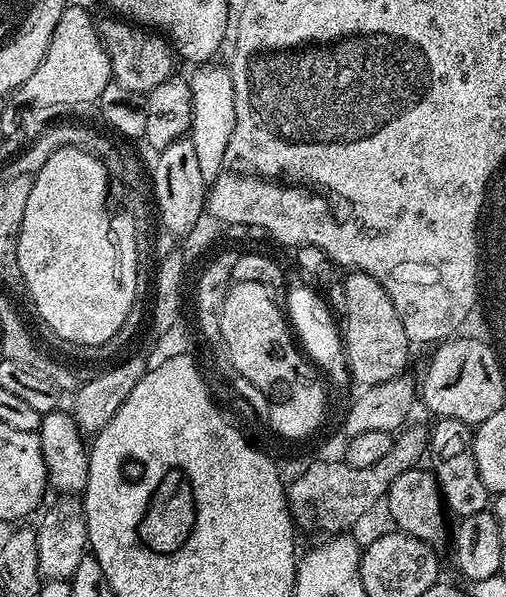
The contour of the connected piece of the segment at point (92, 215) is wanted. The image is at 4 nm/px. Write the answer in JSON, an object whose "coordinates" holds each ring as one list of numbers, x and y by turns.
{"coordinates":[[61,147,61,151,53,151,53,155,49,155,45,167,41,167,41,171,35,174,31,182,29,200,25,206,25,219,21,219,21,231,17,239,17,263,22,284,27,284,27,293,31,296,40,319,67,345,100,345,105,343,105,339,113,339,113,335,121,331,126,316,137,301,138,259,134,247,136,222,130,212,110,213,107,210,107,181,109,182,107,168,98,157,77,147]]}

